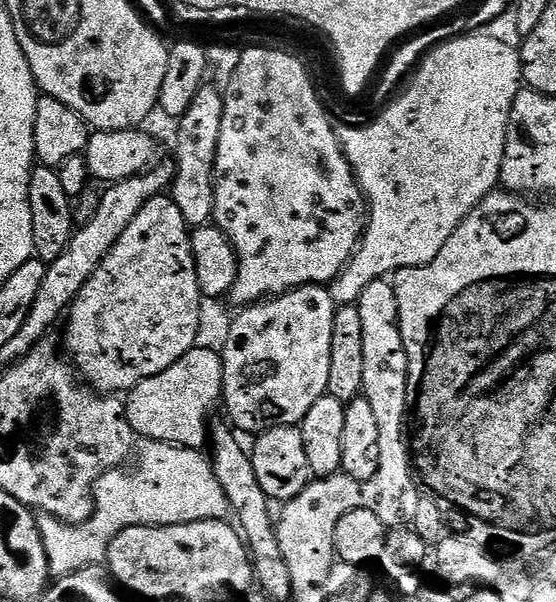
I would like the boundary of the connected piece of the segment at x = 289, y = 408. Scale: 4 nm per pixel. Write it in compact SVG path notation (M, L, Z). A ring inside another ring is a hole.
M311 285L243 306L239 310L242 312L233 316L227 343L220 352L224 369L222 398L227 411L225 414L239 432L261 433L277 427L297 427L304 417L308 417L308 409L312 409L328 389L335 310L329 290L322 285Z

